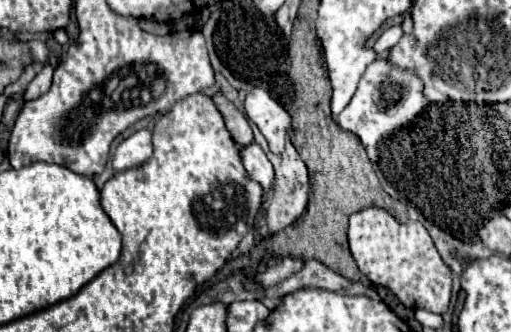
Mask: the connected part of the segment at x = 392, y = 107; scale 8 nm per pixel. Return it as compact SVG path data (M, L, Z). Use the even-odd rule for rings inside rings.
M376 58L364 72L358 82L358 90L352 96L350 104L338 114L336 122L354 132L364 146L376 146L386 134L394 134L394 130L406 126L406 122L414 122L420 110L428 104L422 94L422 80L412 70L398 70L390 66L386 60ZM398 94L398 98L394 96Z

